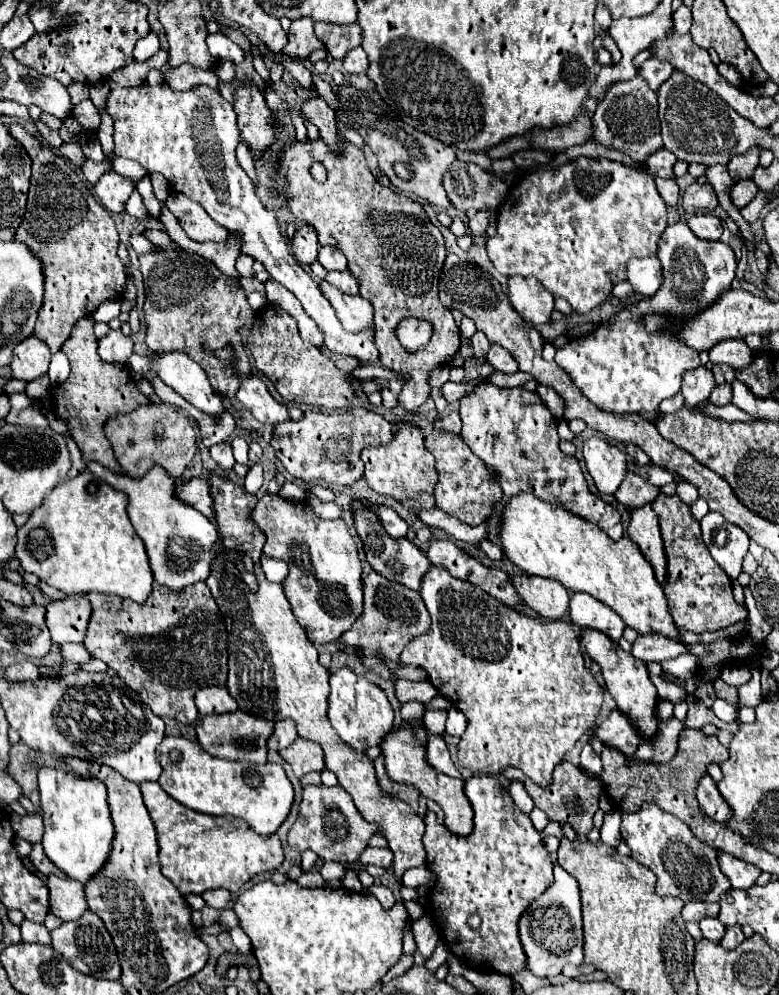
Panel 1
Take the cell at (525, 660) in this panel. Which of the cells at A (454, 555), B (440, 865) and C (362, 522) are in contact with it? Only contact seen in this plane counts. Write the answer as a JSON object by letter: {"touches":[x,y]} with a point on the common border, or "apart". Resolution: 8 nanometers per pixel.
{"A":{"touches":[473,584]},"B":{"touches":[486,774]},"C":{"touches":[422,577]}}

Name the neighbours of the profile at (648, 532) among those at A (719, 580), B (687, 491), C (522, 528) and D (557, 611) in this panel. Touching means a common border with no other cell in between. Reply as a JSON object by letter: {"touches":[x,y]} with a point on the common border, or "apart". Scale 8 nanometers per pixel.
{"A":{"touches":[662,543]},"B":"apart","C":{"touches":[647,562]},"D":"apart"}

